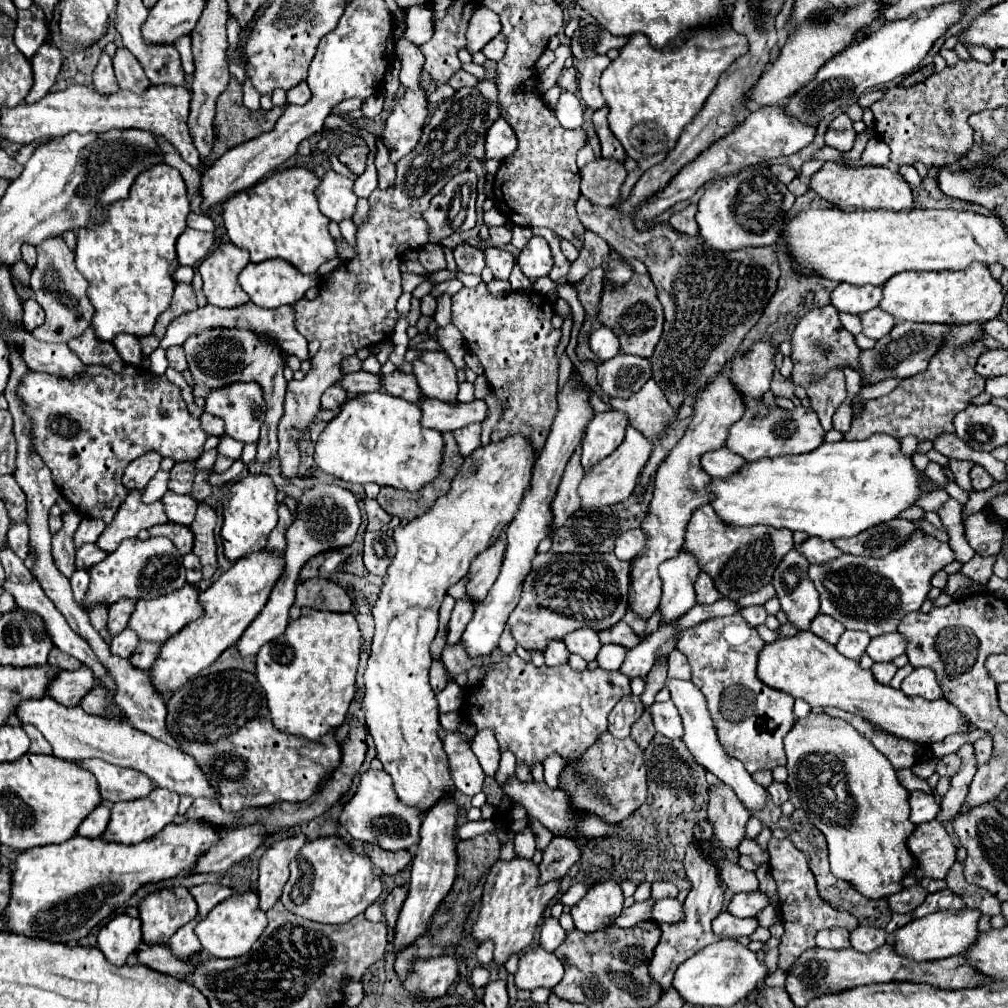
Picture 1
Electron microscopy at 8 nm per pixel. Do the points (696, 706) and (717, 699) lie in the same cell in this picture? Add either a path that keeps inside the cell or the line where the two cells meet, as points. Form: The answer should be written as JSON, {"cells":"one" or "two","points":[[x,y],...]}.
{"cells":"two","points":[[691,680],[702,691],[706,699],[707,709],[713,720],[718,742],[726,751],[726,754],[742,762],[744,768],[749,773]]}

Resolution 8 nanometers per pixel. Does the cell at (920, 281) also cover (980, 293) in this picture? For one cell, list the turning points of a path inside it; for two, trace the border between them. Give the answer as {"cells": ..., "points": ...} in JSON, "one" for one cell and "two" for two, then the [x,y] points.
{"cells":"one","points":[[921,294]]}

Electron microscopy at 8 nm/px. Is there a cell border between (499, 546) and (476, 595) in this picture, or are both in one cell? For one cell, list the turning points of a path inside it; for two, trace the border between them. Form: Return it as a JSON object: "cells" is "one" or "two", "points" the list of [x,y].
{"cells":"one","points":[[472,590]]}

